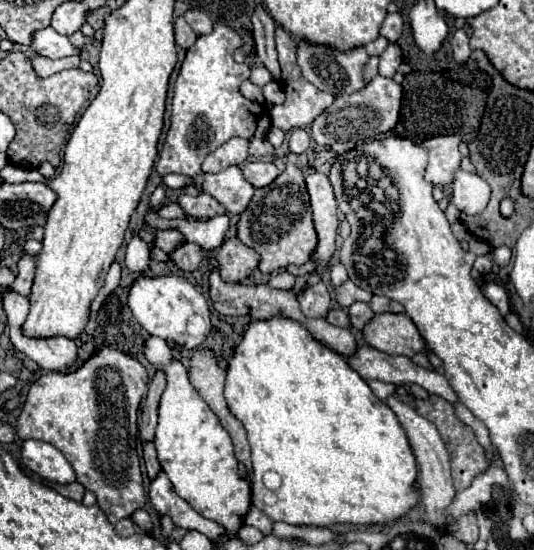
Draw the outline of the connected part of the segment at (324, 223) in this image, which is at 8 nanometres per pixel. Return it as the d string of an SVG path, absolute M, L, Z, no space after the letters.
M312 172L306 176L306 186L310 194L310 208L314 214L314 228L318 234L318 244L312 252L312 260L318 268L328 266L336 250L336 232L338 232L338 206L334 200L332 184L326 174Z

